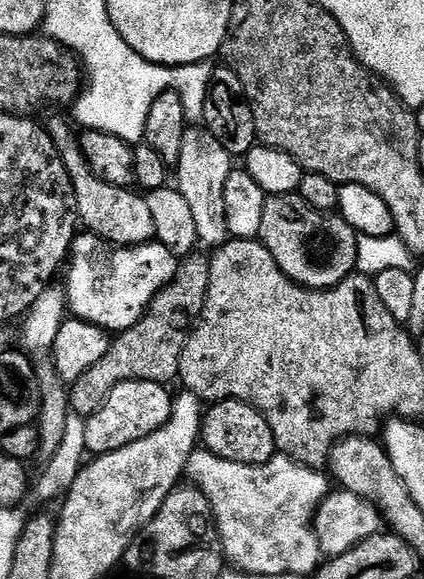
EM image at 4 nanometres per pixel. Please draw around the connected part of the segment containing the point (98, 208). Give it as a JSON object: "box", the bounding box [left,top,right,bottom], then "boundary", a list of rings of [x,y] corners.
{"box":[44,116,156,246],"boundary":[[[54,116],[50,121],[45,121],[44,127],[46,133],[52,138],[56,150],[62,155],[64,166],[72,178],[81,227],[87,233],[99,236],[103,242],[109,242],[115,246],[151,243],[156,237],[156,226],[152,214],[148,210],[145,195],[139,194],[137,196],[137,191],[112,186],[108,182],[101,180],[90,169],[86,153],[82,151],[82,140],[80,136],[74,133],[75,125],[71,124],[62,116]]]}

